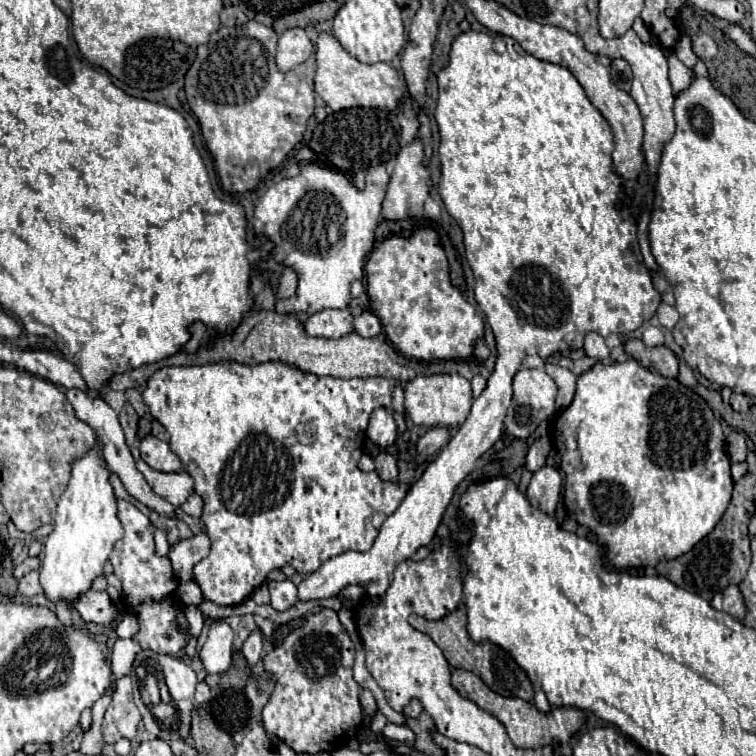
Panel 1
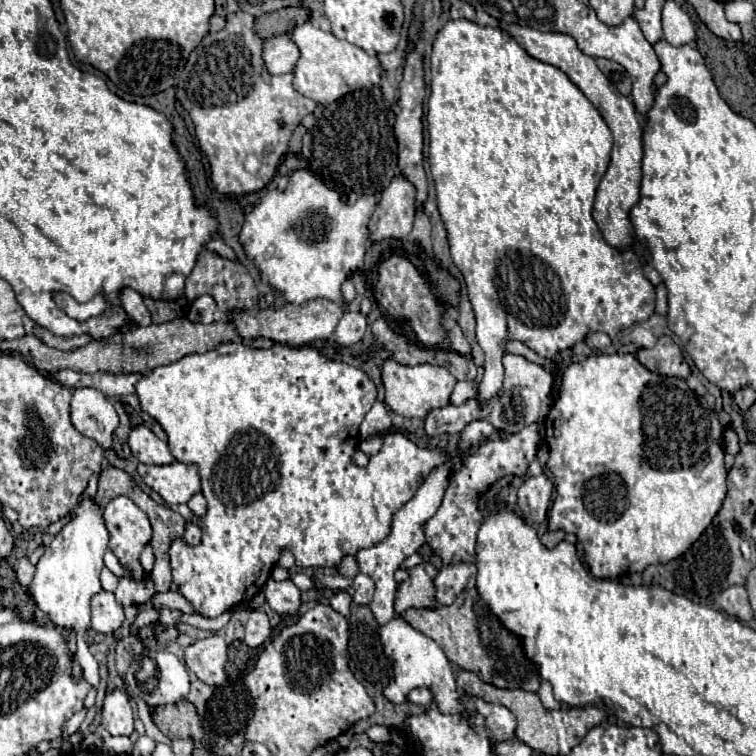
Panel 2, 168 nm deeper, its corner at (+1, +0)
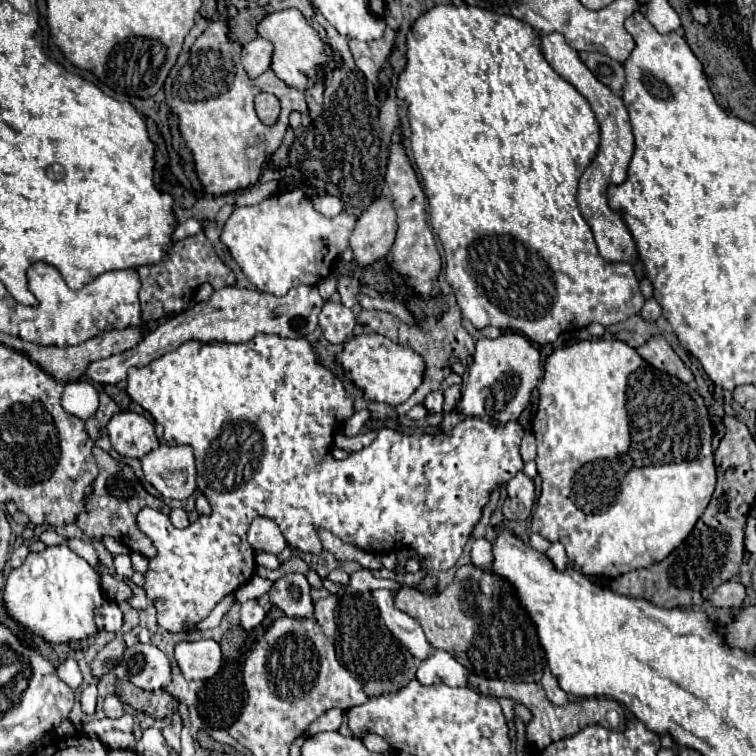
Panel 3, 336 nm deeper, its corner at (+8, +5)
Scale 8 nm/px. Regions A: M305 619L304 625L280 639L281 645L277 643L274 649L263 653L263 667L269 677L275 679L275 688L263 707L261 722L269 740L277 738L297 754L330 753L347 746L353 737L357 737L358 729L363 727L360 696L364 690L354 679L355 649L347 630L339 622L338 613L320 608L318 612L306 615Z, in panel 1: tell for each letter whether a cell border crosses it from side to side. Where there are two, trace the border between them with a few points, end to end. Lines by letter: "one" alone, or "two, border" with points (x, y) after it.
A: one

